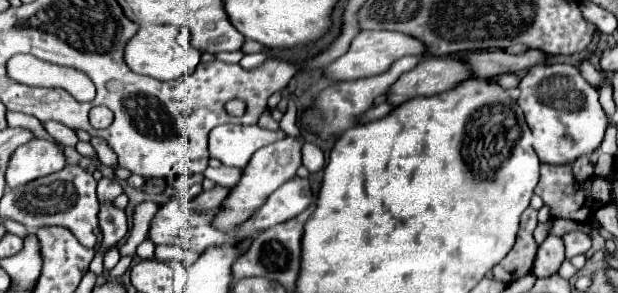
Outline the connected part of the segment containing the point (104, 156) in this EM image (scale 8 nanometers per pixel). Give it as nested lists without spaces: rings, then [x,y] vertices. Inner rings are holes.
[[[93,137],[90,142],[97,153],[98,159],[103,165],[112,166],[117,164],[117,155],[115,155],[105,140],[99,137]]]

